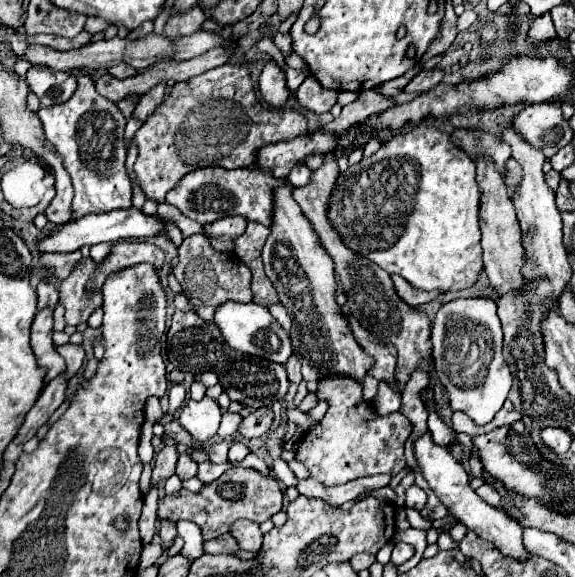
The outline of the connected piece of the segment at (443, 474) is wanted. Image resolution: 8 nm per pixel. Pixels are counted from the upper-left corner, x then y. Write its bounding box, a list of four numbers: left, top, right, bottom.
[413,430,529,560]

